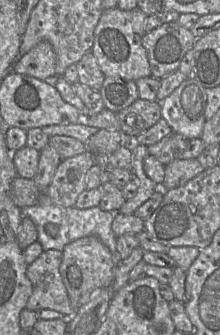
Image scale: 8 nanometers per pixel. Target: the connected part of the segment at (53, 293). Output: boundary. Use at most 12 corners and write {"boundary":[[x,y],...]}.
{"boundary":[[43,250],[27,265],[27,309],[65,316],[71,305],[59,271],[62,252]]}

